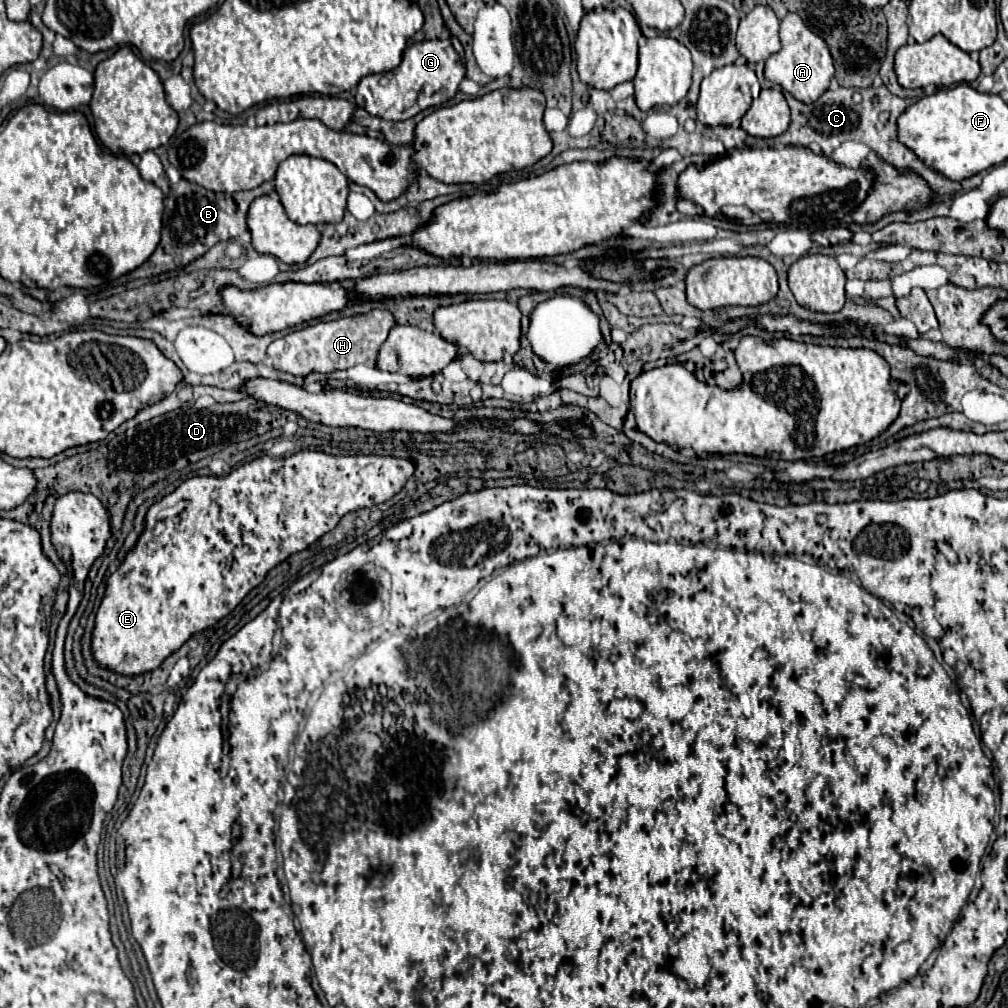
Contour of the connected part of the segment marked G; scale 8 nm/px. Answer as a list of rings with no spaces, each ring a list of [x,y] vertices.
[[[456,36],[446,40],[424,40],[406,48],[398,68],[384,74],[370,74],[358,84],[358,106],[384,120],[408,120],[420,110],[442,106],[454,98],[466,76],[464,48]]]

